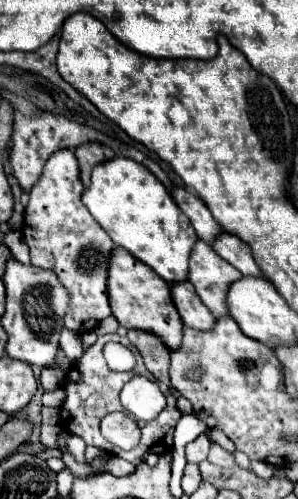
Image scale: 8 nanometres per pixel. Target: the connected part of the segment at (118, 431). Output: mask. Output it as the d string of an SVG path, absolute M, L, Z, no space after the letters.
M112 412L102 418L100 424L102 436L124 450L134 450L140 441L140 429L136 420L126 416L124 412Z

